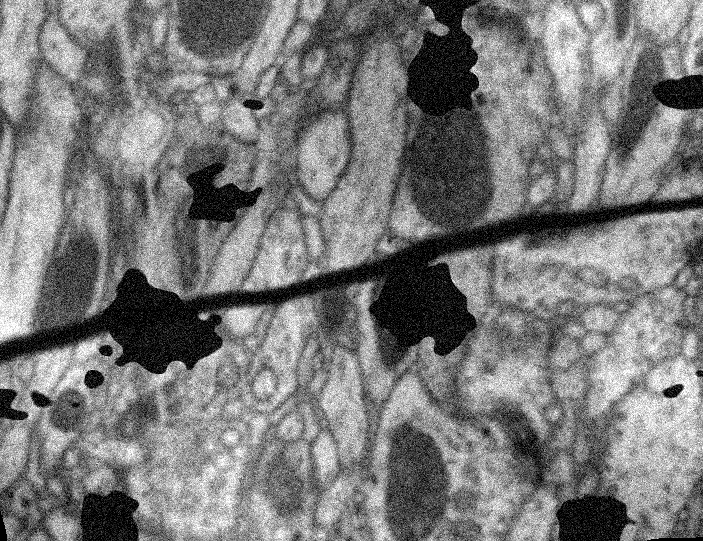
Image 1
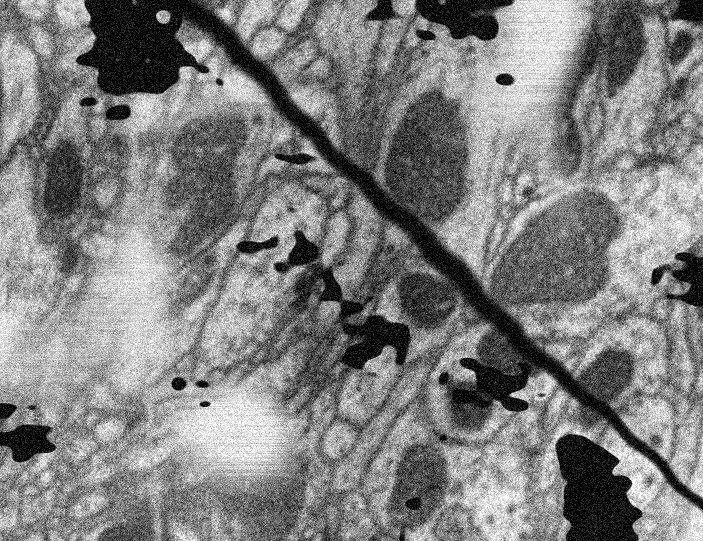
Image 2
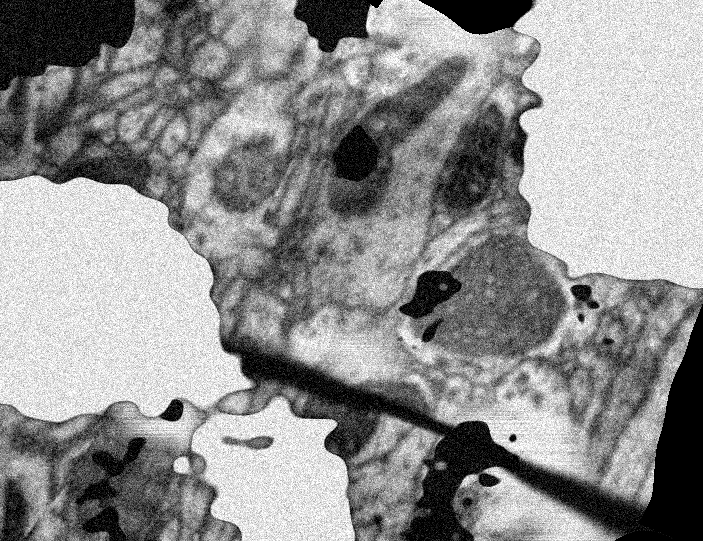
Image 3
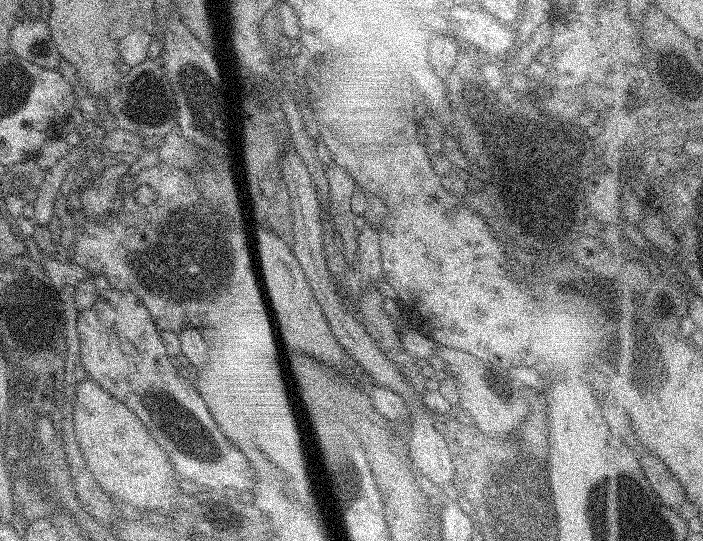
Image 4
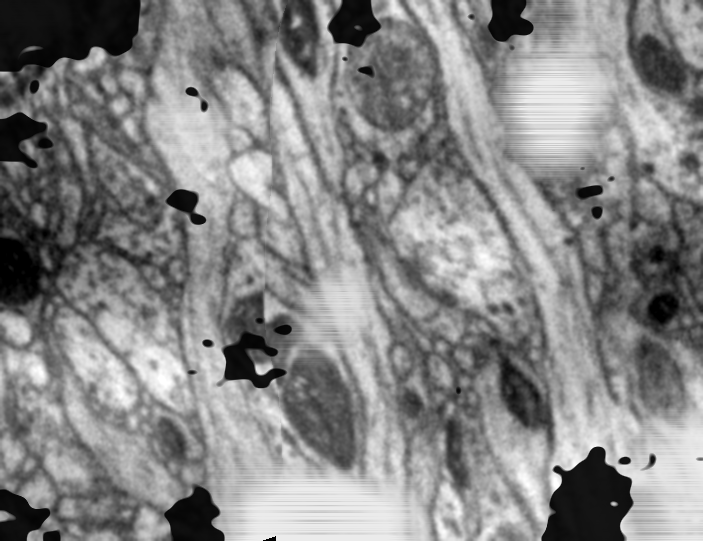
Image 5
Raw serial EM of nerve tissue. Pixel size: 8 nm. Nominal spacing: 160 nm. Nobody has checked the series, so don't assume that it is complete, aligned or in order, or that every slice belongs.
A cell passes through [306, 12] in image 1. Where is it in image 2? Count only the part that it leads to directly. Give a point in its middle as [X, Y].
[295, 12]

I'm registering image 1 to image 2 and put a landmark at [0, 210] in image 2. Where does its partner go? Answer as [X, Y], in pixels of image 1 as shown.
[21, 279]

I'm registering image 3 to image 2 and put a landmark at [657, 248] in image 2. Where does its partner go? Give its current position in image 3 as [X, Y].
[572, 314]

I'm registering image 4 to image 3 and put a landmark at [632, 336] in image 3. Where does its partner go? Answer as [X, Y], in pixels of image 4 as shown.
[42, 267]

